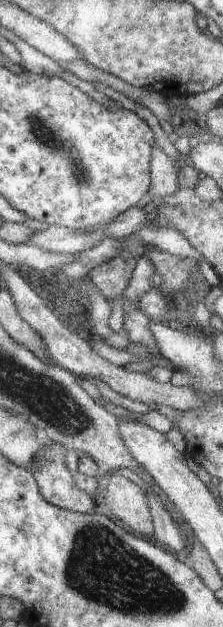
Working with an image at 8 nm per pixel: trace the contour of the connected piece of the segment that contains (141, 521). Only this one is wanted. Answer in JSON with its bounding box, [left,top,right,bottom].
[99,473,154,536]

